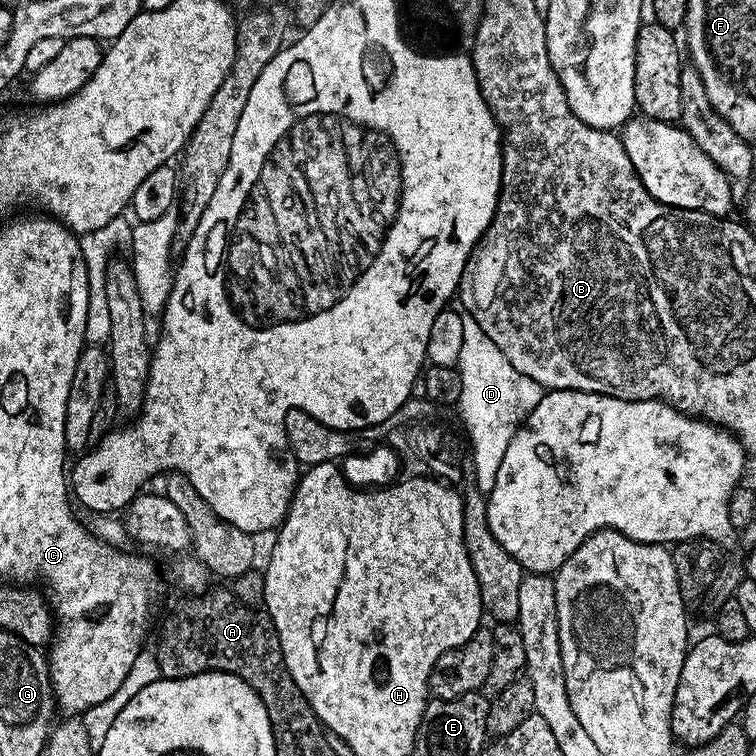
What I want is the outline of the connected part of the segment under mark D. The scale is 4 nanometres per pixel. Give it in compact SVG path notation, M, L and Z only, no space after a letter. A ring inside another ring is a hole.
M465 315L463 319L460 324L460 344L464 348L476 349L462 353L460 364L458 363L462 382L458 416L470 441L472 468L476 471L475 487L486 494L494 486L494 478L498 478L498 466L502 466L502 458L506 454L506 446L510 446L510 438L514 438L514 434L532 413L534 406L538 406L546 390L541 384L534 382L534 378L510 366L506 354L502 354L502 350L495 348L490 338L486 338L482 326L478 326L474 317Z

